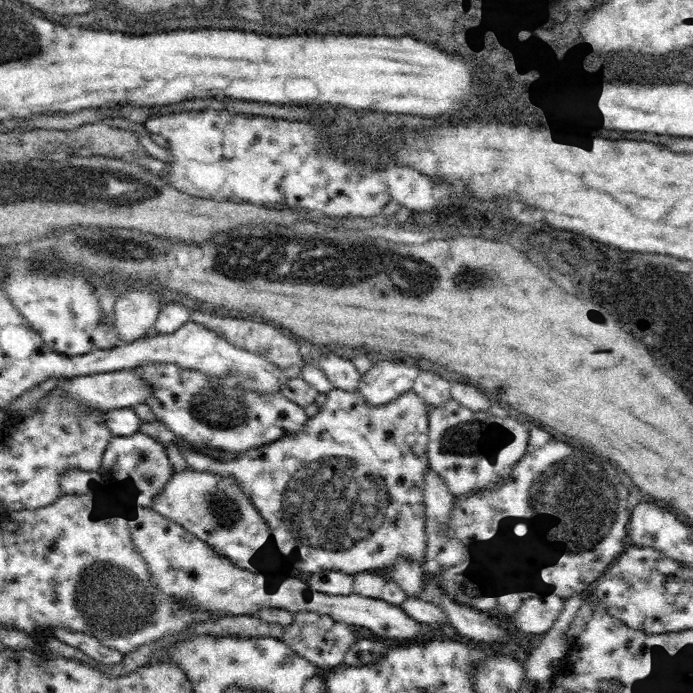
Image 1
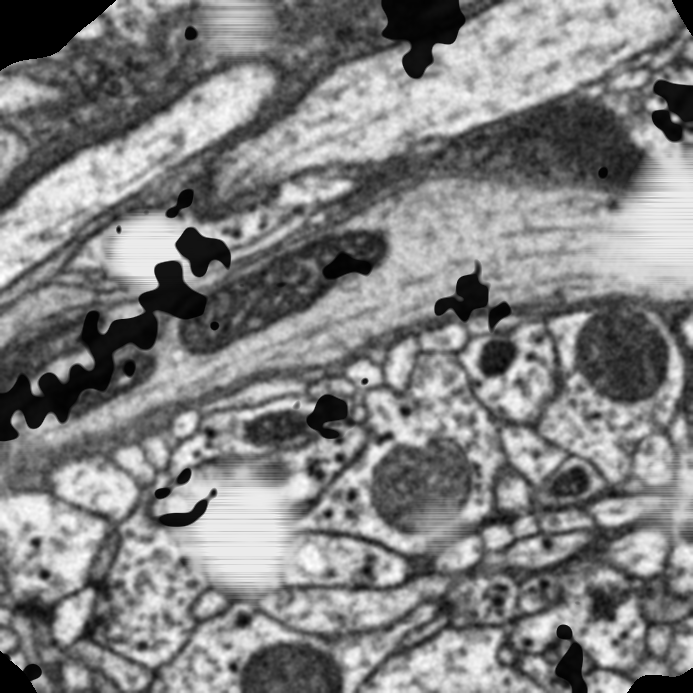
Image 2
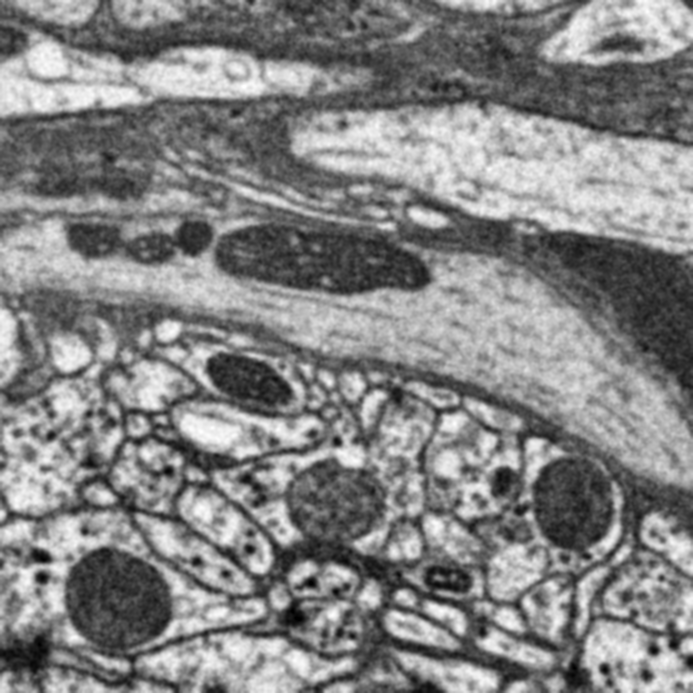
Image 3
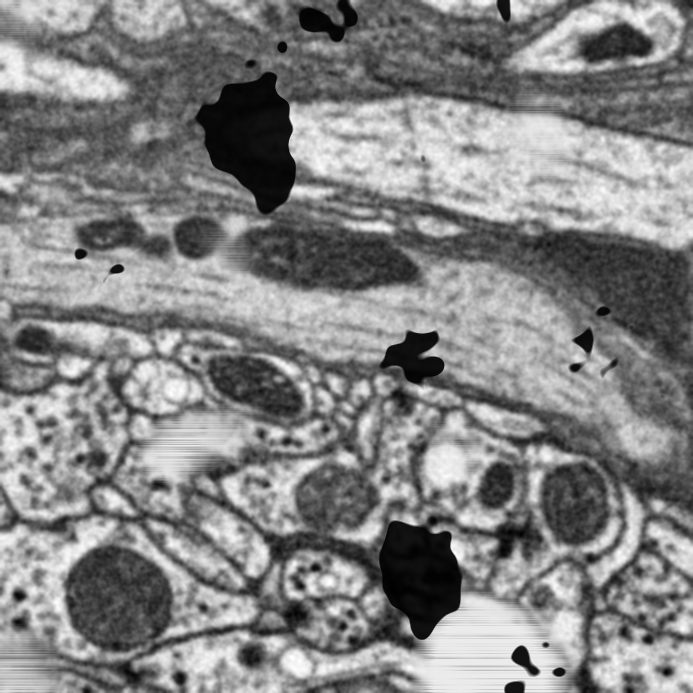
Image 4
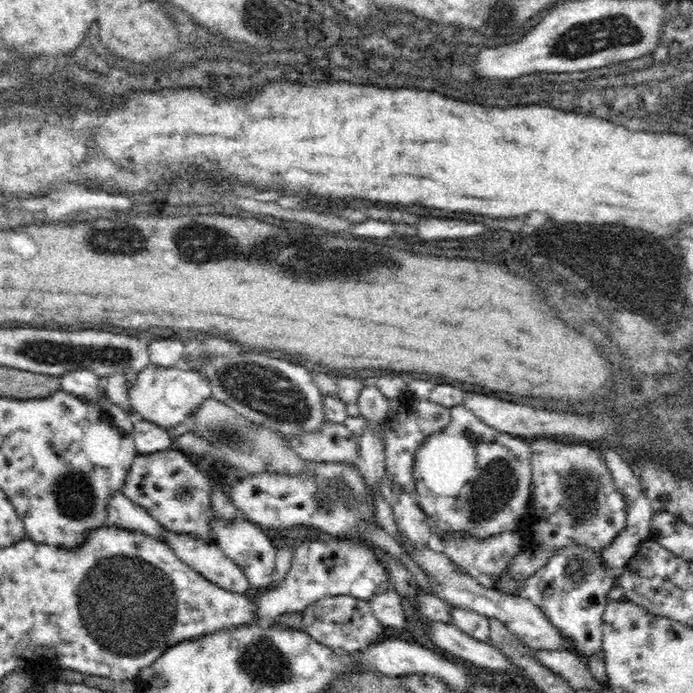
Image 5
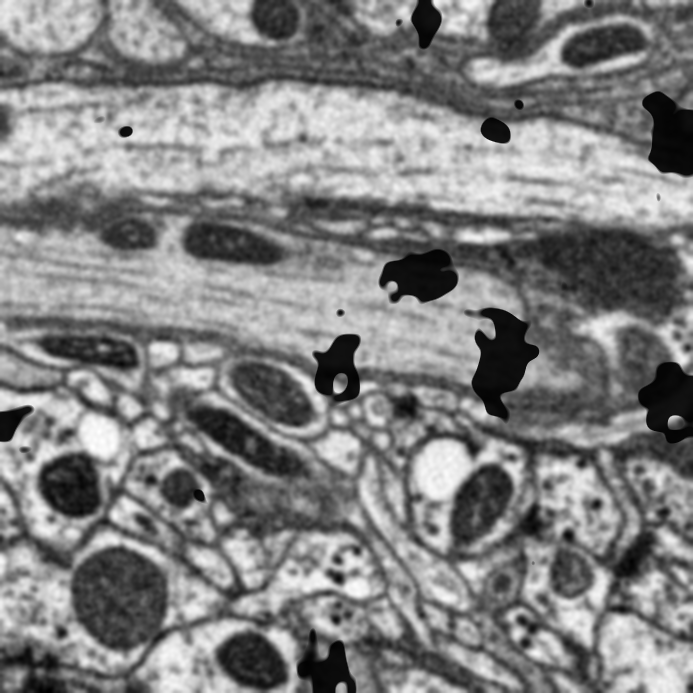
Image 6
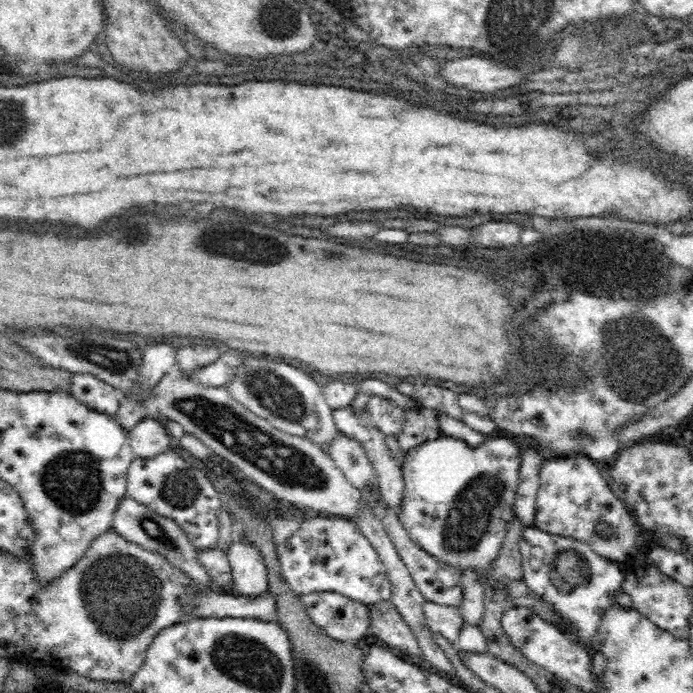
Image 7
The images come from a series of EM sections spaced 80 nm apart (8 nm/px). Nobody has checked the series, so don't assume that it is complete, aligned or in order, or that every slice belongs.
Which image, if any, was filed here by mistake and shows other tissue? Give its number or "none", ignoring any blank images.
none

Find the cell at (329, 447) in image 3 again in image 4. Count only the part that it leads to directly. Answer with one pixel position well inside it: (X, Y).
(333, 495)

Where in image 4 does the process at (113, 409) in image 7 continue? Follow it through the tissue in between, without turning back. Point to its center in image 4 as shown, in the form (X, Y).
(71, 365)

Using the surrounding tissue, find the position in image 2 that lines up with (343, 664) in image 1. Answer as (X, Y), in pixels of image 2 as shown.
(517, 615)

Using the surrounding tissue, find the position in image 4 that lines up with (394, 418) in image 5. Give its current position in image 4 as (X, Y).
(392, 419)

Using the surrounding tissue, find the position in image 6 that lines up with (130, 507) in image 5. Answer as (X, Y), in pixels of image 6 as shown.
(125, 500)

